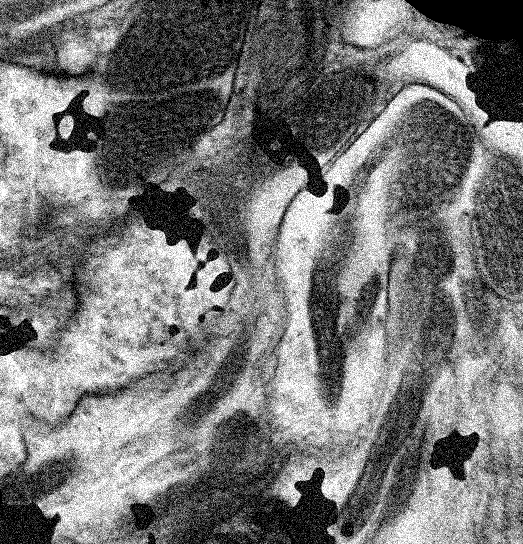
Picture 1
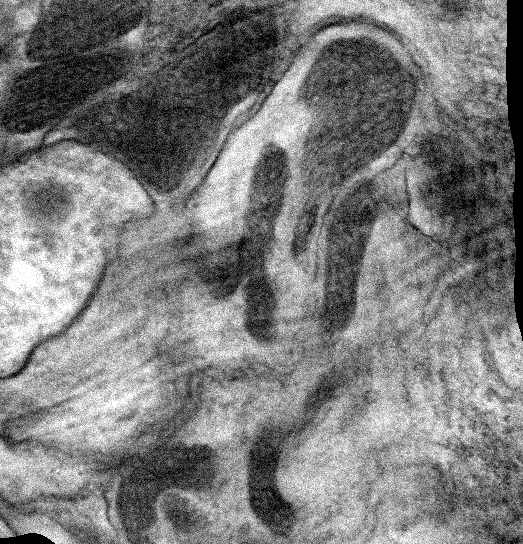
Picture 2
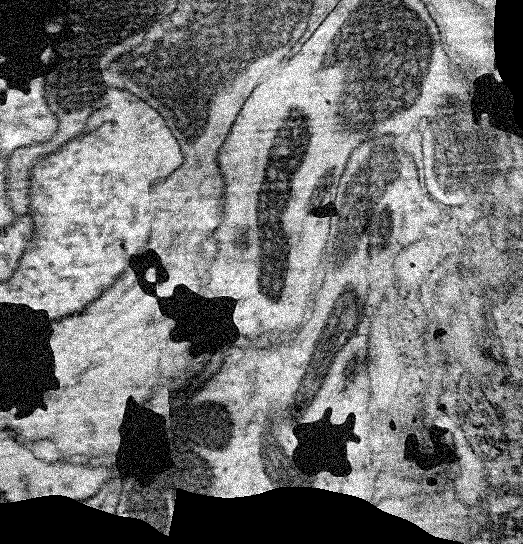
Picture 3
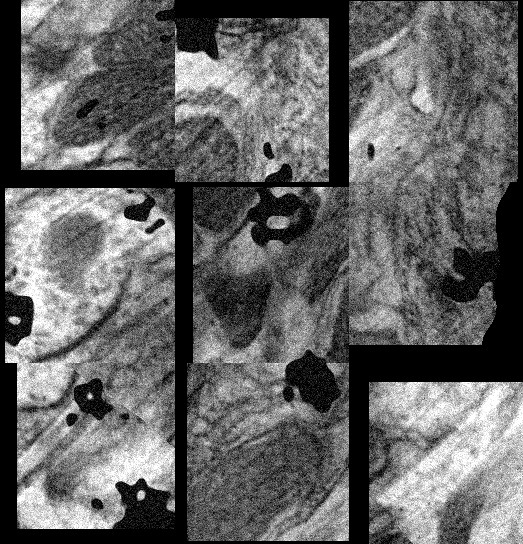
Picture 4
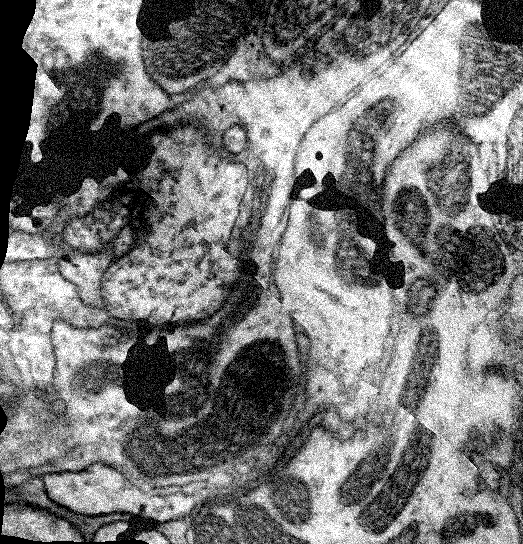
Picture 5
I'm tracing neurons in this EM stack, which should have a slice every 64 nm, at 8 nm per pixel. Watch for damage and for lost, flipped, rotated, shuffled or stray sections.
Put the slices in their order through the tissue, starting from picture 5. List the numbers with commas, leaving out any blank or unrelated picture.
5, 1, 3, 2, 4

